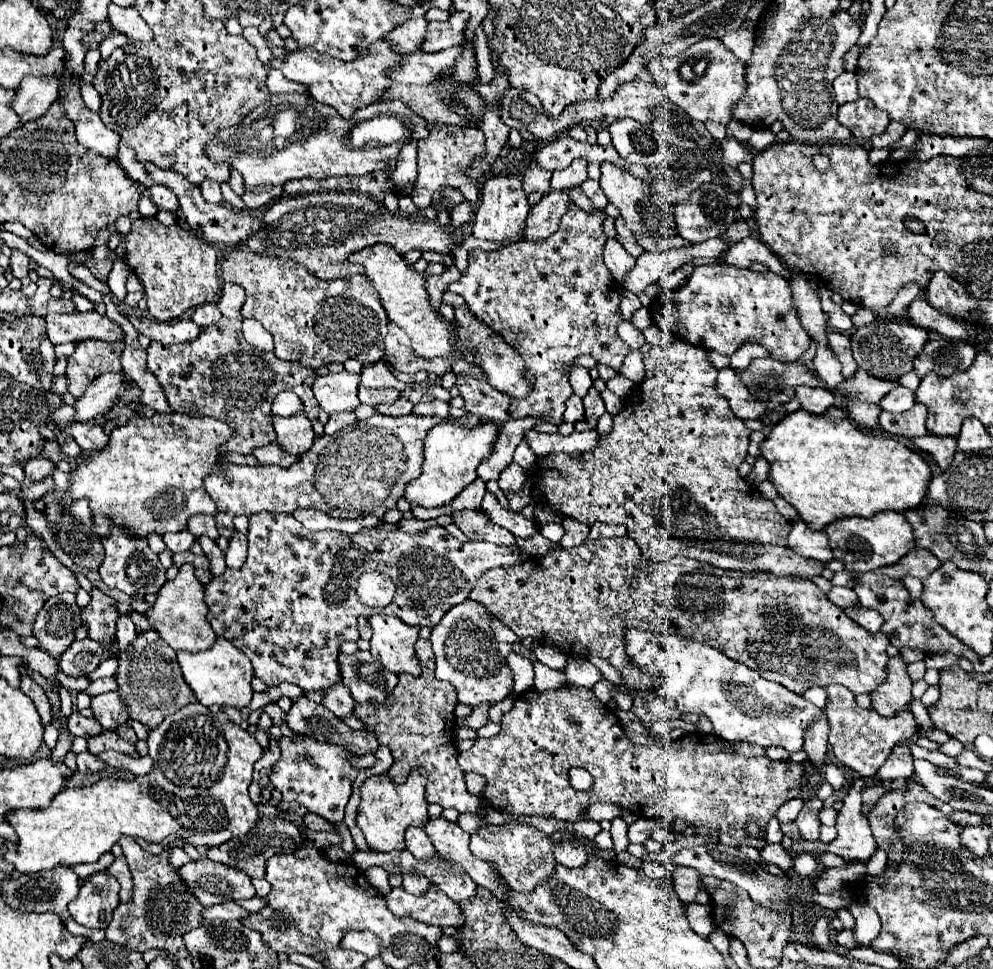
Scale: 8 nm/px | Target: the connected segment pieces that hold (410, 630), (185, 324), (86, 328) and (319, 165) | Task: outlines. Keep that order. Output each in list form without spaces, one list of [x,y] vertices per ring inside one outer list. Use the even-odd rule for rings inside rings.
[[[372,615],[368,625],[374,633],[370,639],[370,653],[374,659],[396,675],[420,673],[420,661],[414,651],[420,627],[410,627],[394,615]]]
[[[128,315],[126,317],[134,329],[154,341],[160,341],[164,345],[178,345],[178,343],[190,343],[198,337],[198,325],[192,319],[178,319],[170,323],[162,321],[152,321],[148,317],[136,317]]]
[[[98,311],[78,313],[78,315],[48,313],[44,321],[46,321],[46,337],[54,345],[66,341],[76,343],[84,339],[102,339],[102,341],[124,339],[120,325],[110,321],[106,315],[100,315]]]
[[[280,93],[272,95],[258,109],[248,113],[242,123],[230,129],[218,129],[216,139],[206,143],[206,155],[216,163],[228,163],[240,171],[244,185],[284,185],[292,179],[328,179],[340,175],[368,175],[376,169],[386,169],[392,159],[398,159],[400,143],[384,147],[350,149],[346,139],[354,121],[342,119],[332,107],[316,103],[304,93]],[[270,125],[274,137],[270,137]]]

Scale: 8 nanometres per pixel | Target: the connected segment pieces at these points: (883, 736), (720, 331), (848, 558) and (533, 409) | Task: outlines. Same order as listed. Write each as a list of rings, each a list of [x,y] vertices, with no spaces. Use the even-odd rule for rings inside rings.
[[[830,685],[824,689],[828,695],[828,703],[826,703],[824,711],[826,711],[830,727],[832,727],[832,731],[830,731],[832,751],[844,767],[860,773],[862,777],[874,777],[876,771],[886,761],[886,757],[890,755],[892,747],[898,743],[908,743],[914,737],[914,733],[918,731],[916,719],[910,709],[900,711],[894,717],[882,717],[874,709],[862,709],[856,703],[854,695],[844,685]]]
[[[734,265],[694,267],[694,273],[688,277],[688,281],[682,287],[678,287],[676,291],[664,293],[660,299],[658,297],[652,299],[650,313],[652,313],[654,323],[658,323],[664,331],[668,331],[670,327],[670,333],[674,337],[688,341],[694,347],[718,351],[720,355],[732,355],[746,339],[758,341],[778,361],[796,361],[810,347],[810,337],[800,325],[796,311],[792,311],[790,287],[786,285],[784,277],[772,271],[758,273],[758,271],[734,267]]]
[[[898,511],[878,513],[870,519],[864,519],[864,517],[838,519],[830,523],[824,531],[830,539],[834,557],[840,559],[844,563],[844,569],[852,573],[866,573],[866,571],[874,571],[884,565],[892,565],[898,559],[902,559],[902,555],[910,553],[916,547],[914,529],[906,521],[906,517]]]
[[[570,203],[568,211],[560,219],[560,229],[544,243],[523,239],[496,251],[472,249],[468,253],[466,271],[456,283],[450,283],[448,289],[464,297],[464,301],[470,305],[470,311],[490,329],[494,329],[494,333],[500,335],[510,347],[514,347],[514,351],[518,351],[526,365],[524,375],[532,381],[532,393],[526,399],[514,399],[498,393],[486,381],[480,381],[472,375],[456,375],[456,387],[466,403],[468,413],[484,415],[498,423],[522,417],[540,417],[544,423],[562,425],[566,409],[564,403],[572,395],[568,369],[578,355],[588,353],[604,365],[610,365],[614,369],[622,367],[622,361],[630,353],[630,347],[616,333],[616,327],[622,323],[620,287],[602,261],[606,241],[608,237],[602,231],[602,213],[586,213]]]

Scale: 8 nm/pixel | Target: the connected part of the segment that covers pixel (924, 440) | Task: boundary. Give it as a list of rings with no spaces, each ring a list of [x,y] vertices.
[[[936,435],[914,437],[914,445],[920,451],[930,453],[942,471],[946,471],[952,465],[952,457],[956,453],[956,439],[954,437],[936,437]]]

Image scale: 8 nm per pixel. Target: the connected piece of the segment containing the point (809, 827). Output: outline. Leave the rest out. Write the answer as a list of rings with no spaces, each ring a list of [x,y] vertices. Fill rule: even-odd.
[[[814,797],[814,803],[810,803],[810,807],[806,807],[806,803],[804,803],[802,811],[796,817],[796,825],[798,825],[800,833],[802,833],[802,837],[808,839],[808,841],[816,841],[820,837],[818,813],[820,813],[822,807],[823,801],[818,799],[818,797]]]

